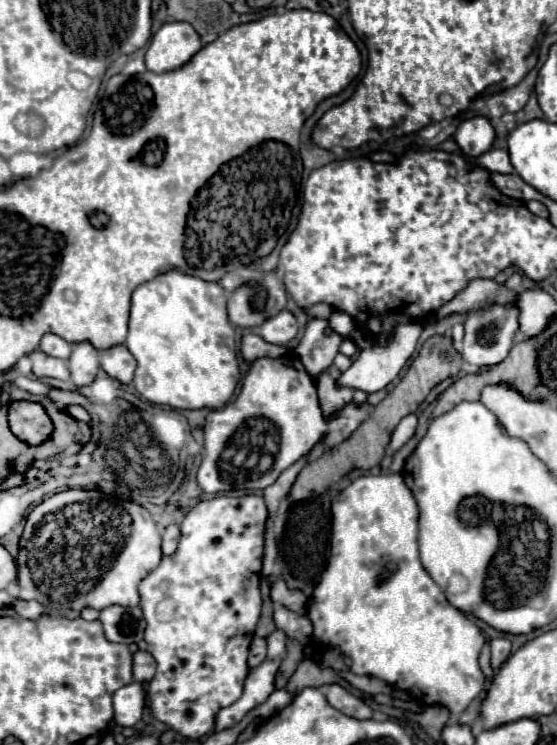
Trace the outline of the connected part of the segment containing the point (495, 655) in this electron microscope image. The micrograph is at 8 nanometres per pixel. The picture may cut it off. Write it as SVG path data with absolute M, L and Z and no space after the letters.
M495 638L489 642L489 646L491 646L491 666L493 670L499 670L501 664L511 654L511 642L507 638Z

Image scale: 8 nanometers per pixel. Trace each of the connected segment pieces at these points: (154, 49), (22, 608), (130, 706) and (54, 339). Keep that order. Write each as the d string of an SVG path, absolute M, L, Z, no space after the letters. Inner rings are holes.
M187 22L163 24L151 38L151 46L145 54L145 66L151 72L169 72L191 60L201 50L199 34Z
M15 600L13 602L13 610L23 616L23 618L29 618L29 620L35 620L39 618L41 614L47 614L47 608L43 608L39 602L33 602L33 600Z
M131 682L113 694L115 722L119 726L135 726L143 716L145 690L139 682Z
M45 334L45 336L41 338L39 350L45 352L45 354L49 354L49 356L67 360L69 354L71 354L71 350L73 350L73 344L65 342L65 340L63 340L61 336L57 336L57 334Z

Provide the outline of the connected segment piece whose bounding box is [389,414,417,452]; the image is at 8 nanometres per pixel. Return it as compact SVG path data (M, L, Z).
M415 414L405 416L405 418L397 424L397 428L393 430L393 434L391 434L389 450L391 450L391 452L397 452L397 450L415 434L415 428L417 428L417 416L415 416Z

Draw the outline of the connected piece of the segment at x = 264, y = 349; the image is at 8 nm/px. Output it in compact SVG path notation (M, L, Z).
M245 334L243 340L241 340L241 356L247 360L247 362L253 362L257 358L281 358L283 354L287 352L285 346L277 346L277 344L269 344L265 342L259 334Z

